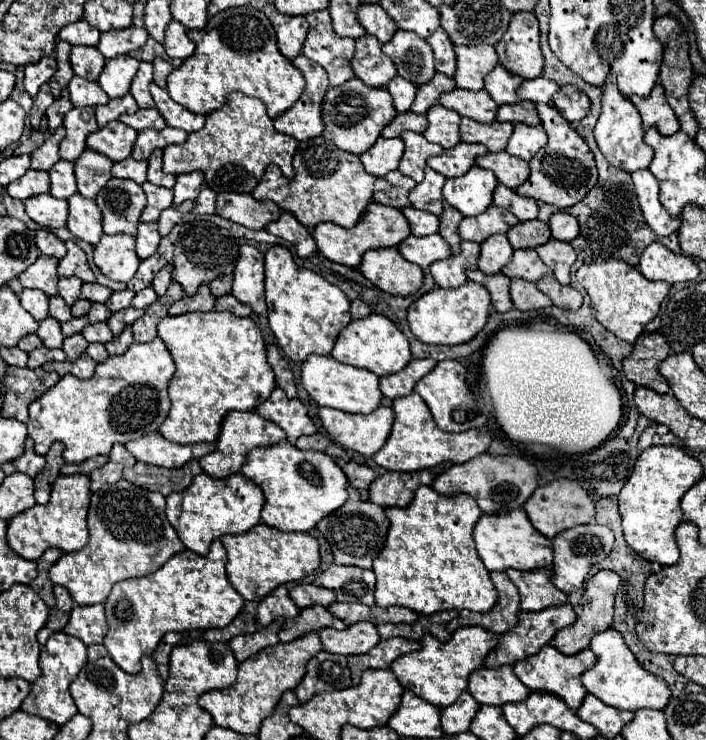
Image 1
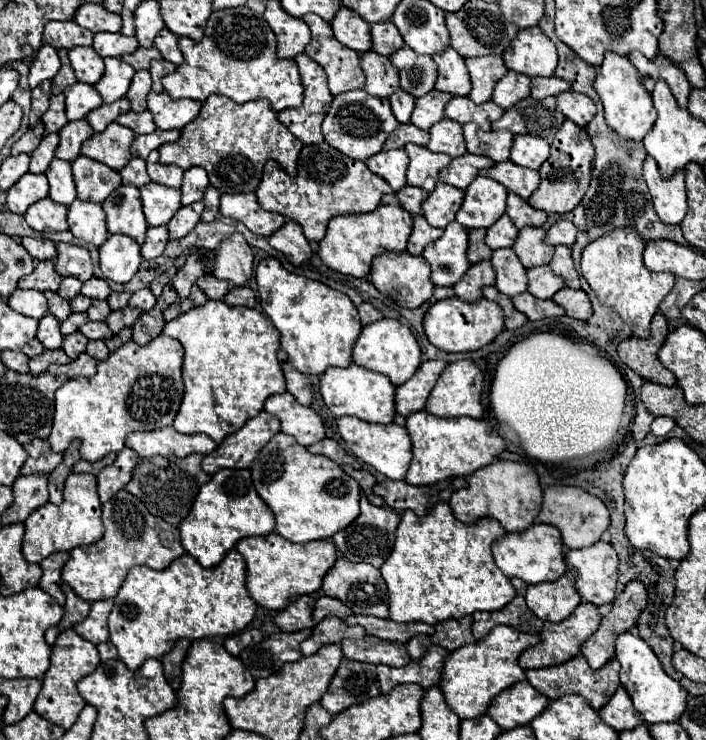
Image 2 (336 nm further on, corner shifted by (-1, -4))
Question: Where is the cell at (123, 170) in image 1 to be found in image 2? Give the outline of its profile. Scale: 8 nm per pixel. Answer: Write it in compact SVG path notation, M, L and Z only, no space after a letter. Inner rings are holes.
M132 158L126 168L120 170L122 182L124 184L134 184L134 186L146 186L150 182L150 176L146 172L146 162L142 158Z

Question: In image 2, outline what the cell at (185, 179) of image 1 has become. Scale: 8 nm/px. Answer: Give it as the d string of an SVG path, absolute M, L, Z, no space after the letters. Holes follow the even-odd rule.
M194 166L190 170L184 172L184 180L182 180L182 204L190 206L198 200L204 198L204 190L208 186L208 174L204 168Z

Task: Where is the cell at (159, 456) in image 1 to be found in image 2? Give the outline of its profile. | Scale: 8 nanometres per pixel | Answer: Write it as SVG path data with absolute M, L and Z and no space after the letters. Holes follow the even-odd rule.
M174 426L152 430L152 432L134 432L126 436L126 448L134 450L140 458L144 456L176 456L186 458L194 452L210 454L216 448L206 434L182 434Z

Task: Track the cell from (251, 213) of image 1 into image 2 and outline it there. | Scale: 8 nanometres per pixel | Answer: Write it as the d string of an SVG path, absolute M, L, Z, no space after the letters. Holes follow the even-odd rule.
M222 194L220 198L220 214L232 220L242 222L250 232L260 236L274 234L286 218L276 212L266 212L256 200L256 194Z

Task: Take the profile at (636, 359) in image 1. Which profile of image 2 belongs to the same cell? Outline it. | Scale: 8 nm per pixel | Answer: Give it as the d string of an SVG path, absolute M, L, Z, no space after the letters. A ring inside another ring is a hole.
M662 312L654 314L650 330L652 330L650 338L646 340L636 338L636 336L622 340L618 344L620 360L648 382L662 384L662 386L674 386L676 376L668 368L664 368L658 360L658 350L668 336L668 322Z

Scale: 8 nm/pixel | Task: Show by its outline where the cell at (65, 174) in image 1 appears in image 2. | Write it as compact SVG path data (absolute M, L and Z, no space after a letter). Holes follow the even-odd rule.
M54 158L46 170L50 182L50 198L58 204L70 206L76 200L76 186L72 180L72 166L66 160Z

